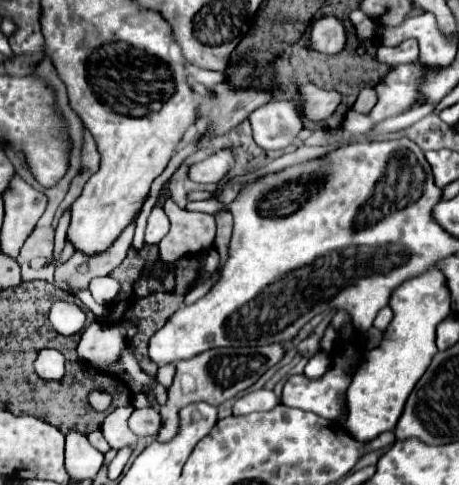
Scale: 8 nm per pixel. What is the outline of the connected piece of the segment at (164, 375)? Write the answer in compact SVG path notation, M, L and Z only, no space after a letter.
M159 364L157 374L159 374L159 382L161 382L165 388L169 388L175 376L175 364Z

